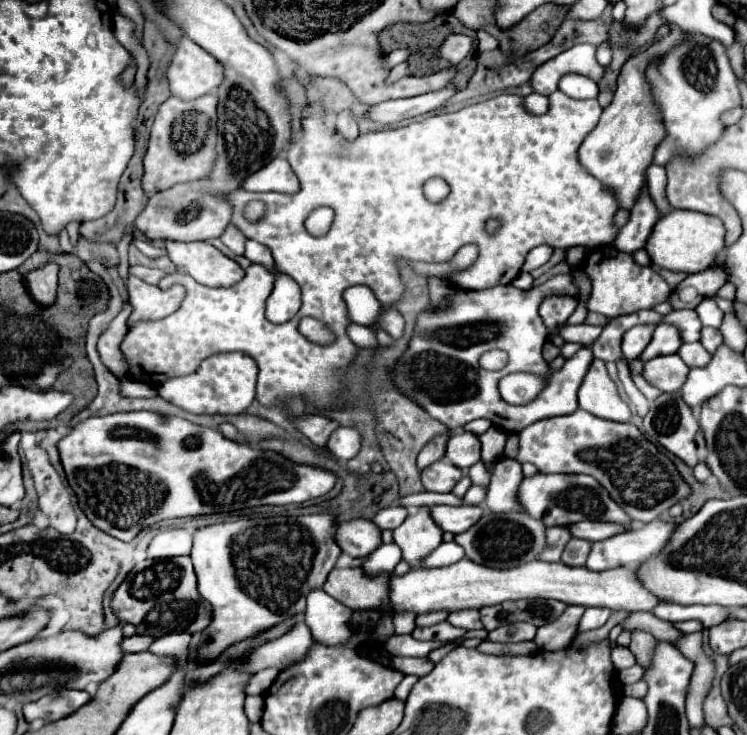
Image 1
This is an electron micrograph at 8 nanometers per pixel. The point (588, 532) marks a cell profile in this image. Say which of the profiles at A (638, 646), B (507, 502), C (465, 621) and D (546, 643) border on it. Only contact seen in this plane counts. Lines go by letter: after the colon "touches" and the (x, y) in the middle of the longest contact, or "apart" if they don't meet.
A: apart
B: apart
C: apart
D: apart

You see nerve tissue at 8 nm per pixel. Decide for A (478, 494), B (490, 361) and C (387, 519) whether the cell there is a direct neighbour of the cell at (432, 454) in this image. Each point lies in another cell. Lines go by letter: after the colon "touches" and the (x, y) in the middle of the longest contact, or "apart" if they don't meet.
A: apart
B: apart
C: apart

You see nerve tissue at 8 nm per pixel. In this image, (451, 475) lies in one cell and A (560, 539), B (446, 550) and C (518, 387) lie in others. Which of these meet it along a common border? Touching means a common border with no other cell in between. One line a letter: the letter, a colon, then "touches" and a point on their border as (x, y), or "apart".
A: apart
B: apart
C: apart

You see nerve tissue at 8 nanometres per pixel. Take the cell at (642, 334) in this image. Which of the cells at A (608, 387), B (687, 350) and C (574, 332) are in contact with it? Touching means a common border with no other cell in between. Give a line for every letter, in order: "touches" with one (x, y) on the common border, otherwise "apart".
A: apart
B: apart
C: apart

